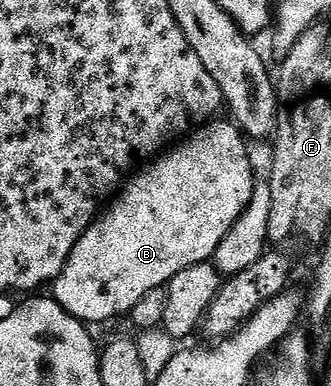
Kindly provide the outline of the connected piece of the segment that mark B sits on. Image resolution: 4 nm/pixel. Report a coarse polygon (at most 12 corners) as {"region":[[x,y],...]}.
{"region":[[219,120],[144,164],[53,296],[92,323],[214,258],[256,200]]}

